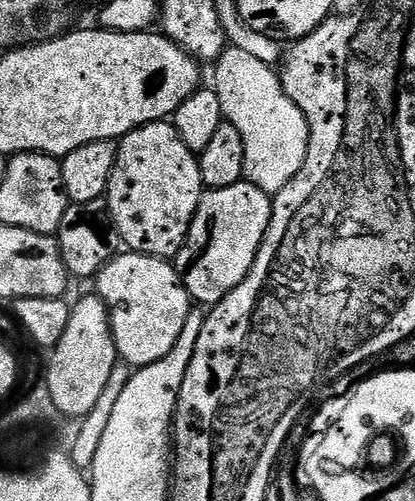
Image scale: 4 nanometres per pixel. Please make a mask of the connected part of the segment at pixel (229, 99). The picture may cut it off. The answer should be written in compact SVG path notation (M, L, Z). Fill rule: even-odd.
M226 46L225 51L215 60L217 72L213 75L212 86L219 97L219 105L223 105L224 122L235 125L243 137L243 153L245 154L245 179L263 189L269 196L276 195L299 169L303 169L303 161L307 157L309 144L309 126L295 101L287 97L281 84L281 76L270 64L258 61L244 49Z

